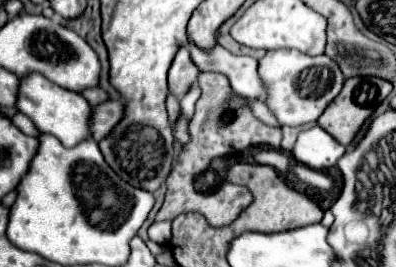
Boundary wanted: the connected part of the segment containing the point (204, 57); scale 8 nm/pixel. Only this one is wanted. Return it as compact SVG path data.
M191 44L191 56L193 56L193 62L197 64L197 68L201 72L221 72L229 78L229 82L231 82L231 86L235 88L237 94L243 94L243 96L255 98L259 102L265 102L265 84L261 84L261 78L257 76L257 60L255 58L233 56L223 46L215 46L211 52L203 52L201 48L197 48L193 44Z

